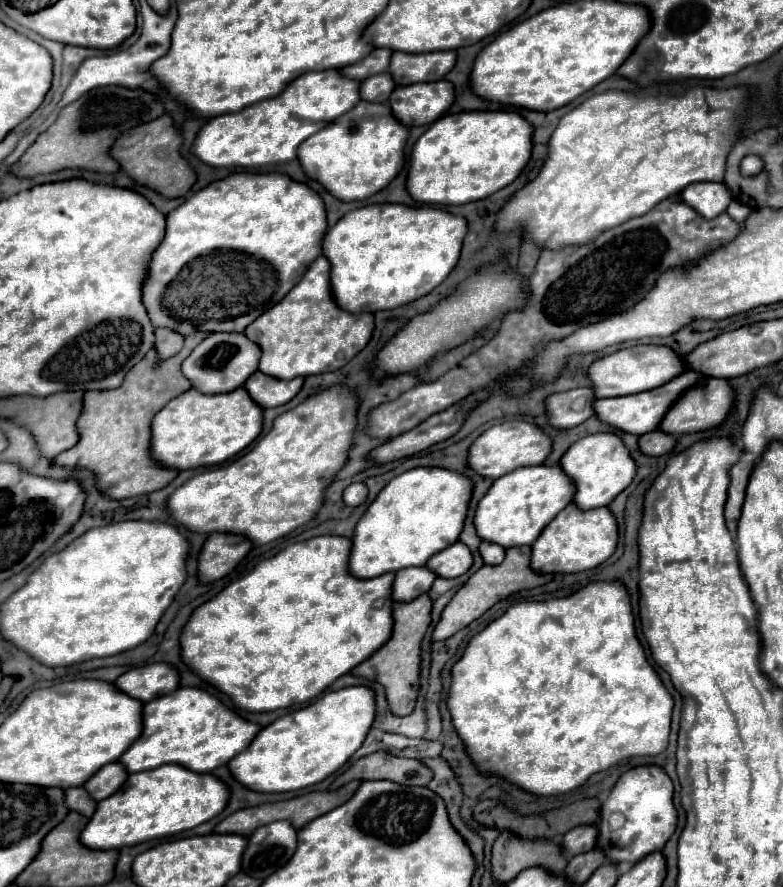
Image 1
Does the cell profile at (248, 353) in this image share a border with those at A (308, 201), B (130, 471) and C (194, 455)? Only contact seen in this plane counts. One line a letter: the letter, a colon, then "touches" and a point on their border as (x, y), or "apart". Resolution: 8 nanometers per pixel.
A: touches (226, 332)
B: touches (185, 358)
C: touches (216, 393)

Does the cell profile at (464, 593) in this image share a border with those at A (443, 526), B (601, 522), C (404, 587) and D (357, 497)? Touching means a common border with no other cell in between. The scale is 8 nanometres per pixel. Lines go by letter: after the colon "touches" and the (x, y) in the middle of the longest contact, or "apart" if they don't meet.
A: apart
B: touches (535, 570)
C: apart
D: apart

